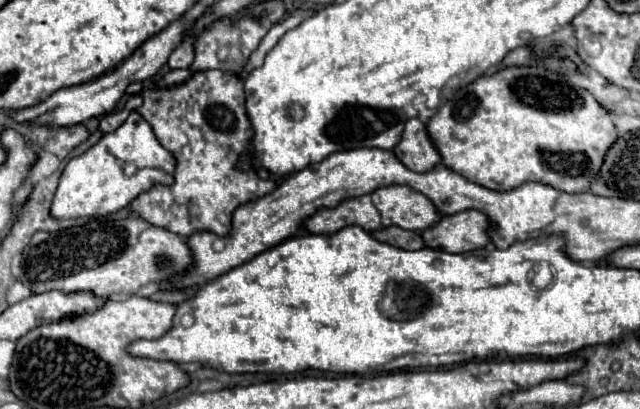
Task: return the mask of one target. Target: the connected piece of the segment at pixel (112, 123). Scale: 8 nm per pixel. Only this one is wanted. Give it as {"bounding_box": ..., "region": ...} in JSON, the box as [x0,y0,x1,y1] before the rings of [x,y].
{"bounding_box":[100,113,128,133],"region":[[[112,113],[112,115],[106,115],[100,119],[100,131],[102,133],[110,133],[110,131],[116,131],[124,121],[126,121],[128,115],[122,115],[122,113]]]}

